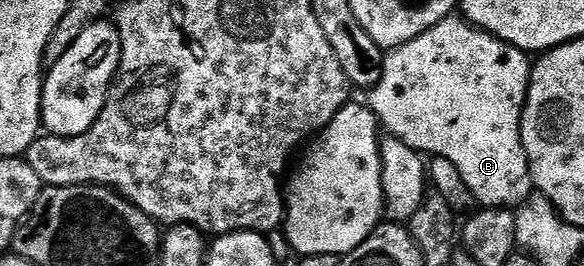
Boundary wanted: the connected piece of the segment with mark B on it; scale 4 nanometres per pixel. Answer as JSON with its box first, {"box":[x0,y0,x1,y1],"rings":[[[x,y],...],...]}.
{"box":[368,17,532,208],"rings":[[[451,17],[444,19],[432,25],[430,29],[424,33],[420,33],[418,37],[412,41],[408,41],[402,47],[393,48],[382,60],[382,76],[375,87],[369,88],[368,106],[374,115],[378,118],[379,124],[383,128],[386,127],[391,136],[400,141],[404,141],[404,145],[408,145],[413,151],[425,153],[427,156],[433,157],[439,155],[448,161],[452,161],[452,165],[456,165],[456,169],[460,169],[460,177],[464,177],[464,185],[468,185],[468,189],[474,194],[475,200],[482,207],[509,207],[513,208],[520,204],[526,196],[532,191],[531,184],[527,182],[530,174],[530,162],[526,156],[526,150],[522,144],[522,110],[526,104],[526,94],[530,88],[530,72],[532,70],[532,59],[527,52],[514,47],[510,43],[506,43],[503,39],[497,39],[495,35],[491,35],[489,31],[484,31],[480,27],[475,27],[473,23],[462,17]]]}

